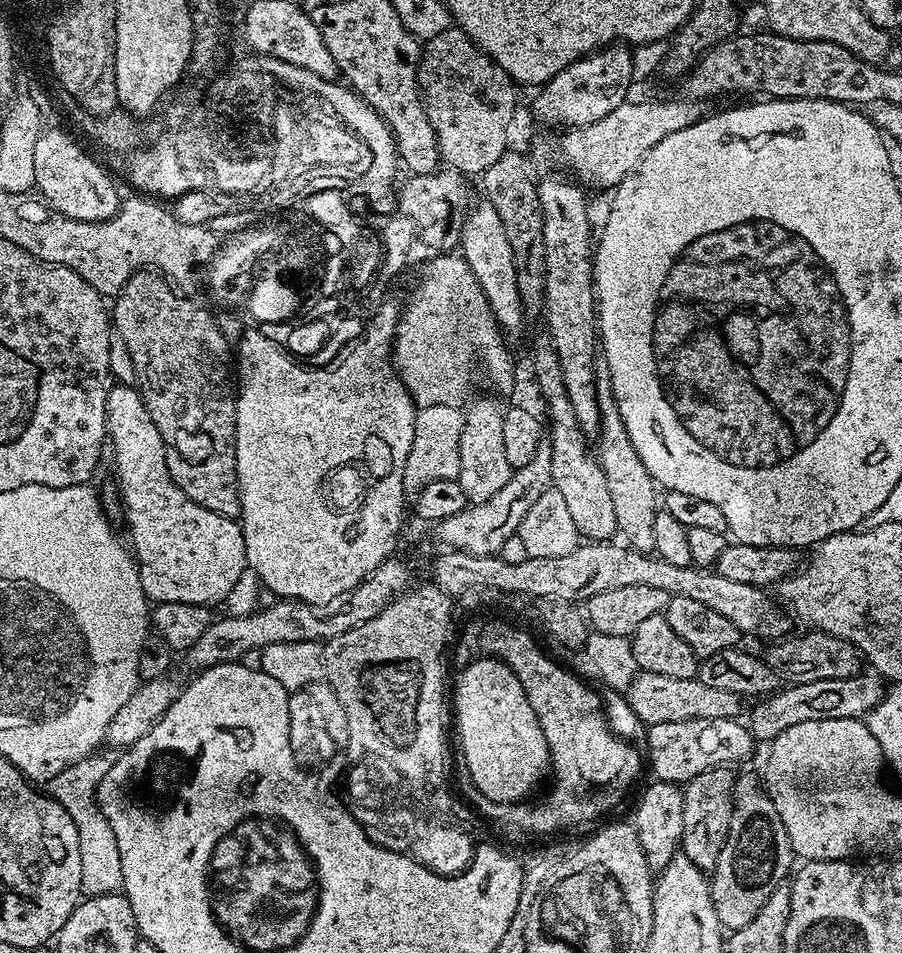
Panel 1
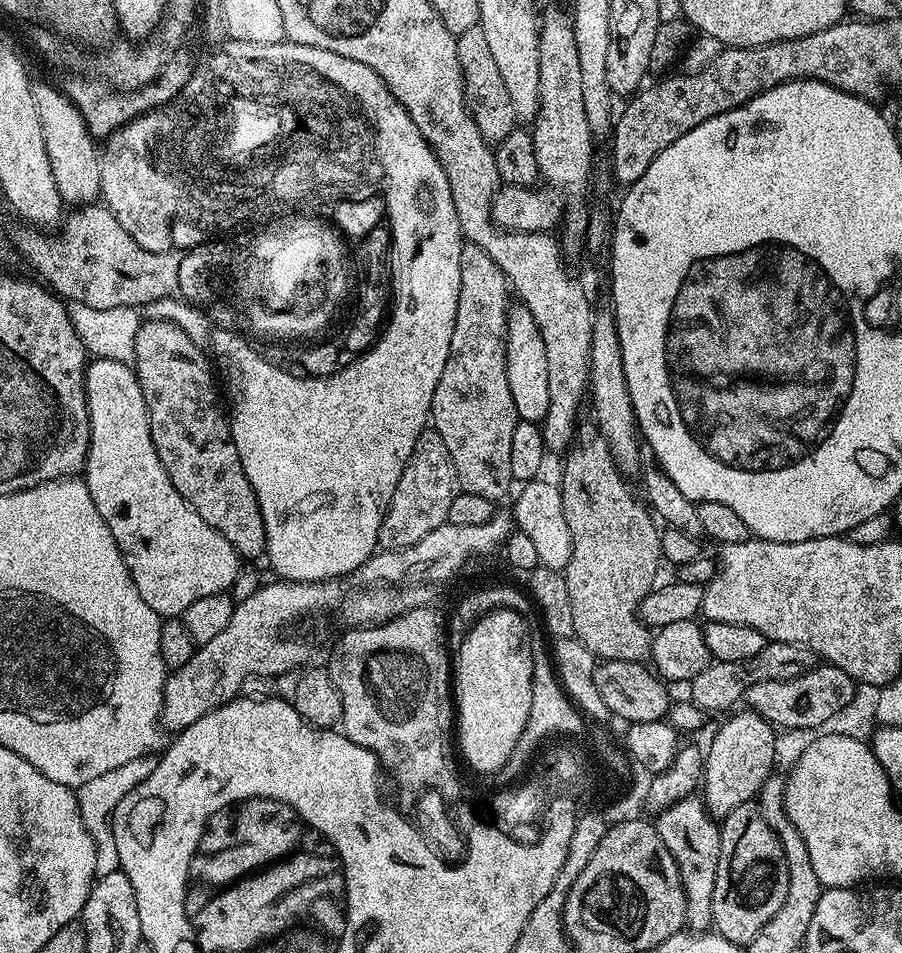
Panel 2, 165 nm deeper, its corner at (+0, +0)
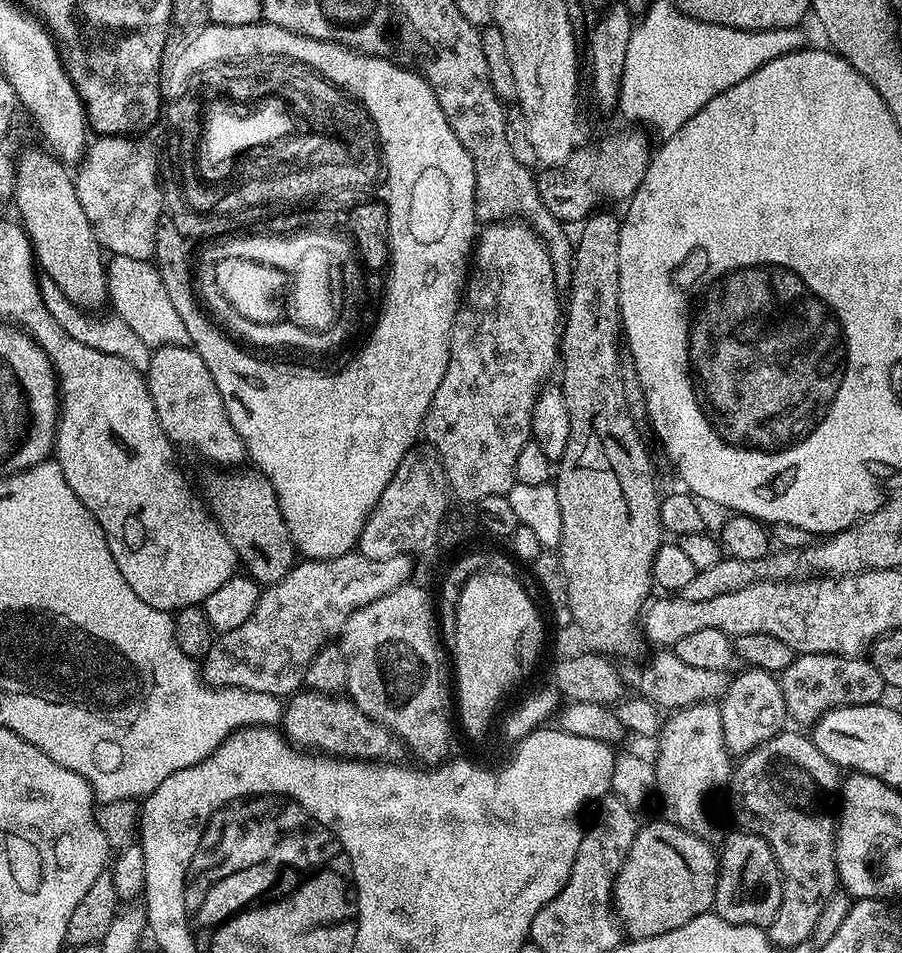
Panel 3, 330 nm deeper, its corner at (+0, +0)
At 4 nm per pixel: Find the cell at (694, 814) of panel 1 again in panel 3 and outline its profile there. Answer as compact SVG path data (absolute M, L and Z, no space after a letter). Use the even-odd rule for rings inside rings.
M759 668L743 671L729 679L728 688L718 701L722 714L722 734L726 738L729 753L736 758L753 752L758 746L762 746L762 742L785 731L784 720L789 719L779 679L771 672L761 672Z

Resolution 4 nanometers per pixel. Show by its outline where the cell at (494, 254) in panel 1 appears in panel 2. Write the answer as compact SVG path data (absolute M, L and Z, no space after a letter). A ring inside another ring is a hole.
M516 302L509 307L504 341L506 342L506 383L510 386L510 398L514 398L516 415L526 422L540 424L546 418L546 409L550 406L546 345L542 343L542 334L534 322L534 314L530 314L530 310L524 304Z

